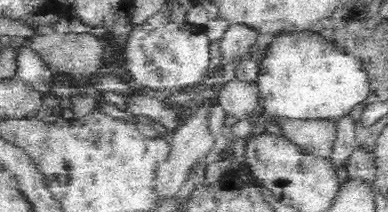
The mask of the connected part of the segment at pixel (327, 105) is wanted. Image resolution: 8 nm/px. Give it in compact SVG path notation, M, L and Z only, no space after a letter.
M313 27L304 30L278 30L266 40L264 58L258 64L255 84L263 106L263 116L283 118L340 118L368 96L368 78L360 58L346 51L340 52L334 39L326 40Z

